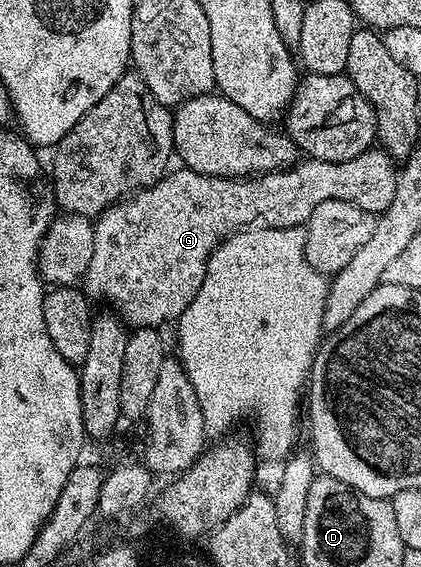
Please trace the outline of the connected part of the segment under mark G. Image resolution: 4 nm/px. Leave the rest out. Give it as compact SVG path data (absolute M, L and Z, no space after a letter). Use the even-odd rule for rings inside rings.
M371 148L365 150L360 156L352 160L343 162L325 162L324 160L302 160L289 170L277 170L275 174L259 174L253 178L213 178L207 174L201 174L195 170L178 168L178 171L167 173L158 179L145 190L137 191L117 202L114 206L109 206L104 213L97 215L94 222L94 247L92 248L92 264L88 264L88 272L82 277L80 286L86 297L90 300L99 298L102 302L107 302L109 309L122 319L123 323L130 328L141 328L152 326L162 328L165 322L173 323L192 304L196 292L200 292L200 284L204 284L204 272L206 271L206 261L214 255L214 250L225 238L238 233L243 228L253 227L255 224L261 224L268 228L299 228L305 227L306 221L324 204L324 200L344 200L348 204L356 204L356 208L364 208L364 212L375 216L382 214L392 204L392 196L396 196L396 180L398 179L398 170L396 169L395 159L388 157L386 151L381 148Z

